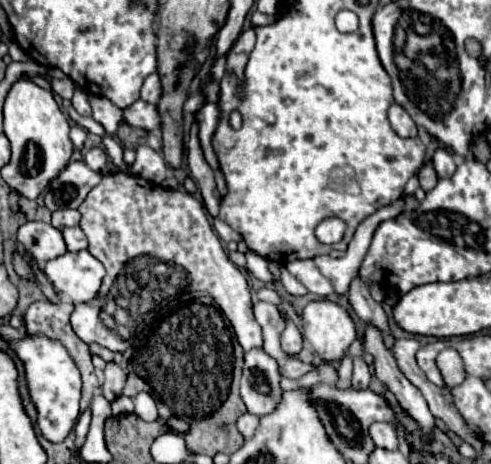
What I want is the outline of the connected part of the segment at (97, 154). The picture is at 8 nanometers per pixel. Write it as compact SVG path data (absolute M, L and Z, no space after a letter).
M92 148L92 150L88 150L88 152L84 154L84 162L86 162L86 166L90 166L90 170L100 172L100 170L106 166L108 156L106 156L106 152L100 150L100 148Z

